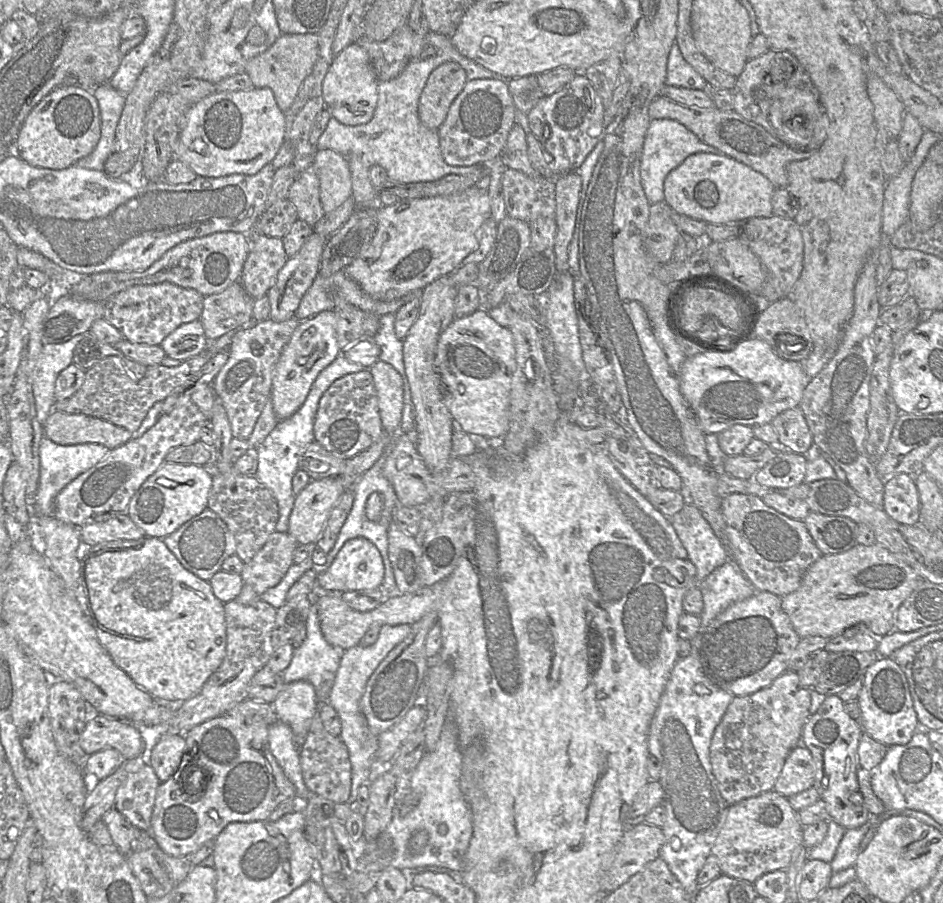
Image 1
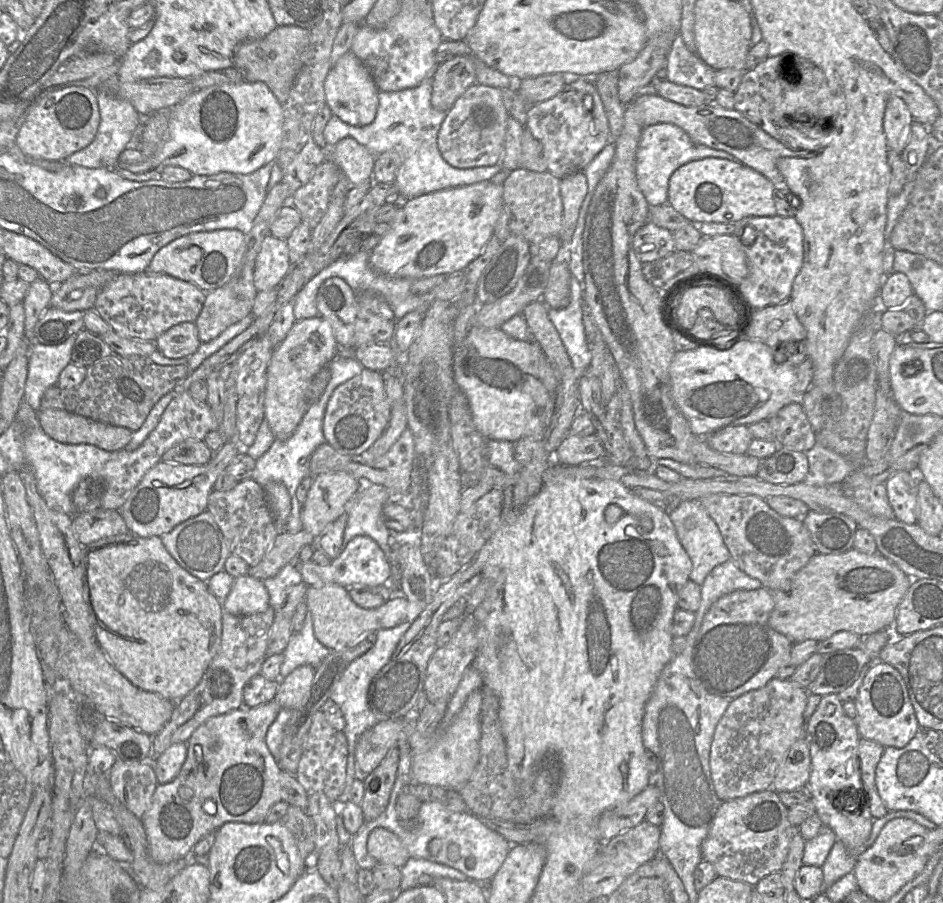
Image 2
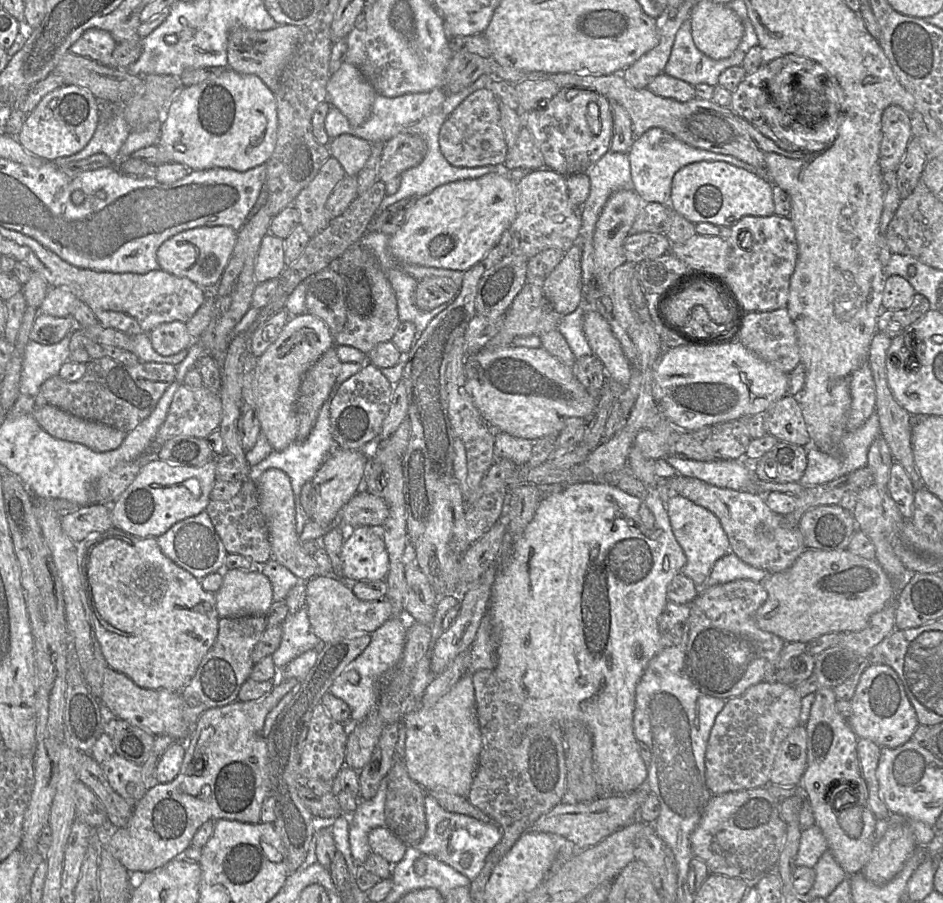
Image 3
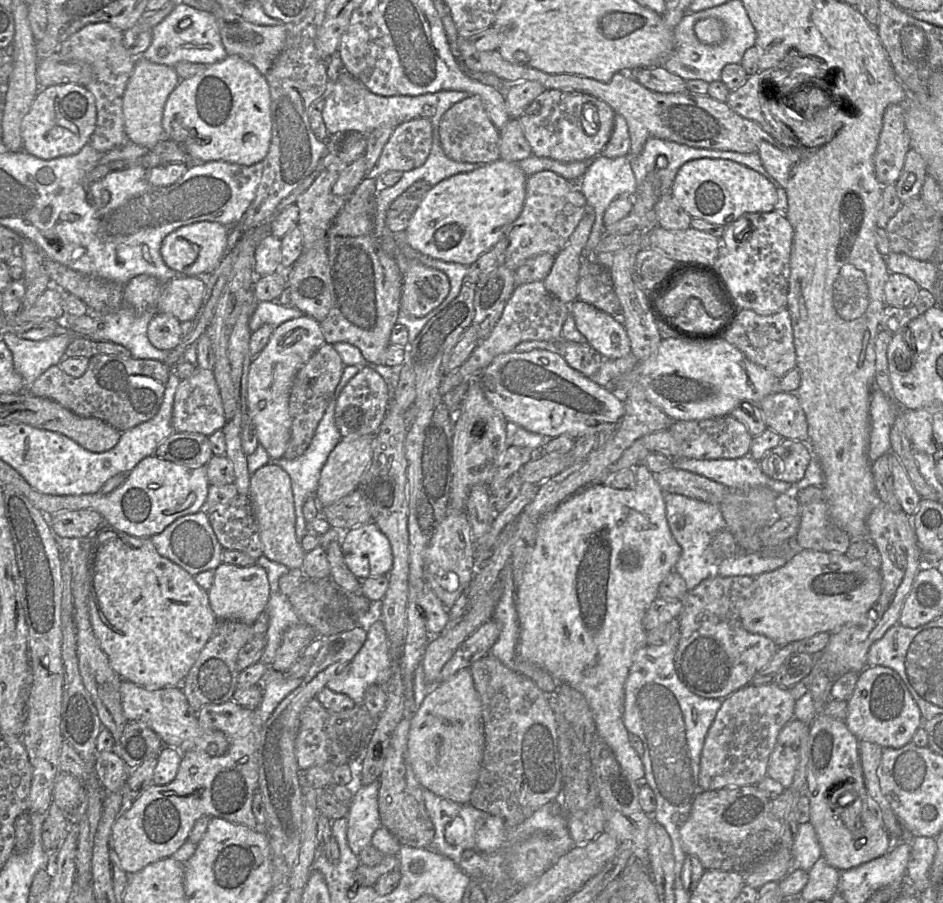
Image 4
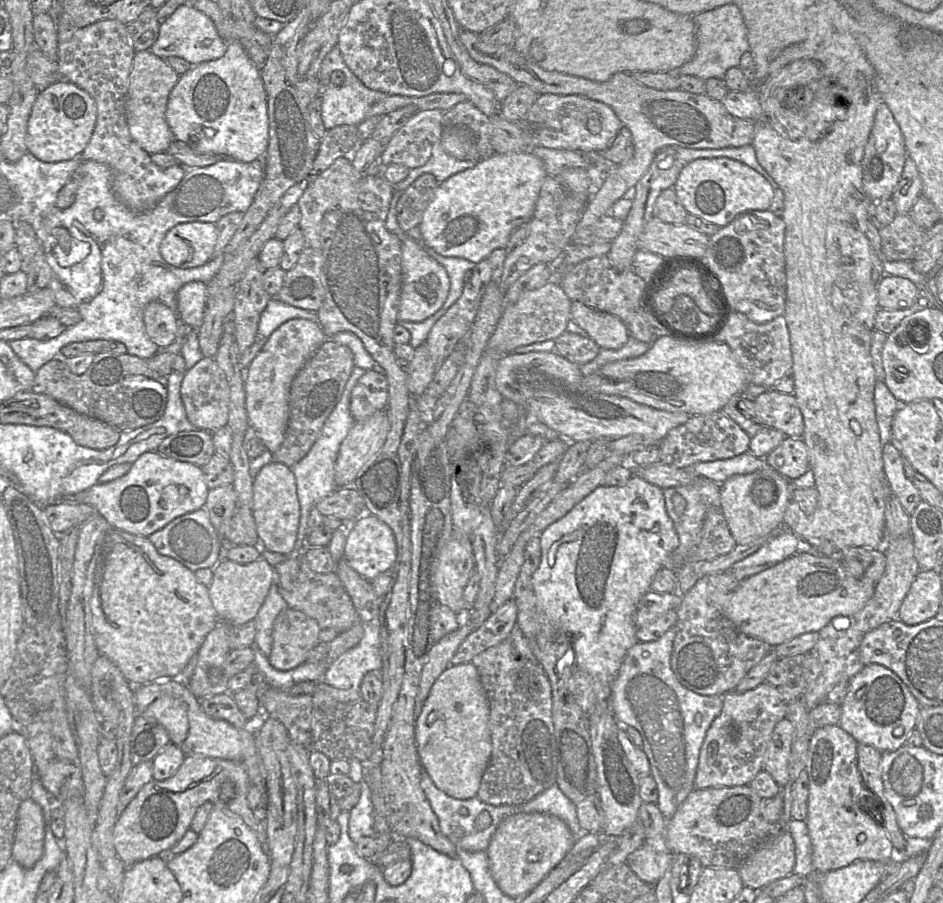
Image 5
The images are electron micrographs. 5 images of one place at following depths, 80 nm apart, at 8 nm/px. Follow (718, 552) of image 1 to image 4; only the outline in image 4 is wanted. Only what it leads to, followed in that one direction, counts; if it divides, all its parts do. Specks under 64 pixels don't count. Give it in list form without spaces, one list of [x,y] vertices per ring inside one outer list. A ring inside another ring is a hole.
[[[664,493],[664,502],[669,528],[674,539],[681,547],[680,558],[673,570],[685,580],[687,589],[692,590],[700,582],[714,574],[717,560],[711,542],[718,531],[726,529],[726,523],[720,507],[716,504],[673,493]],[[680,517],[685,518],[683,528],[677,527],[677,521]]]

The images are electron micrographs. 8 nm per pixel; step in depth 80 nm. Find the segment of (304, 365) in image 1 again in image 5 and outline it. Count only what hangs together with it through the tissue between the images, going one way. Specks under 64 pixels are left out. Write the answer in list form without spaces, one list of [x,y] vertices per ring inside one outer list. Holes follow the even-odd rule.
[[[290,319],[265,340],[245,373],[246,411],[250,426],[266,449],[275,453],[281,446],[289,419],[290,386],[302,367],[326,341],[320,324],[308,319]]]

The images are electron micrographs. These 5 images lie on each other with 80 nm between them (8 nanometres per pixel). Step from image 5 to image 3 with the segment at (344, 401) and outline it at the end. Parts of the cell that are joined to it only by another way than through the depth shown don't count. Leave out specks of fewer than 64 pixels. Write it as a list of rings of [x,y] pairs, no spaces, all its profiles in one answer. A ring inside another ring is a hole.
[[[341,363],[339,374],[337,379],[327,397],[326,401],[323,403],[316,423],[311,430],[309,436],[304,441],[295,440],[291,443],[287,448],[282,451],[272,451],[264,460],[260,463],[250,467],[248,478],[256,483],[256,481],[260,478],[262,473],[270,468],[277,468],[282,470],[290,479],[292,491],[294,494],[294,504],[295,504],[295,530],[296,534],[299,536],[305,524],[310,520],[304,513],[302,506],[300,504],[300,494],[303,485],[309,481],[312,481],[313,477],[320,469],[322,464],[328,455],[330,455],[334,449],[335,443],[333,441],[333,437],[331,434],[331,426],[330,426],[330,405],[332,399],[336,395],[341,384],[346,381],[351,376],[358,373],[365,364],[361,363]]]

